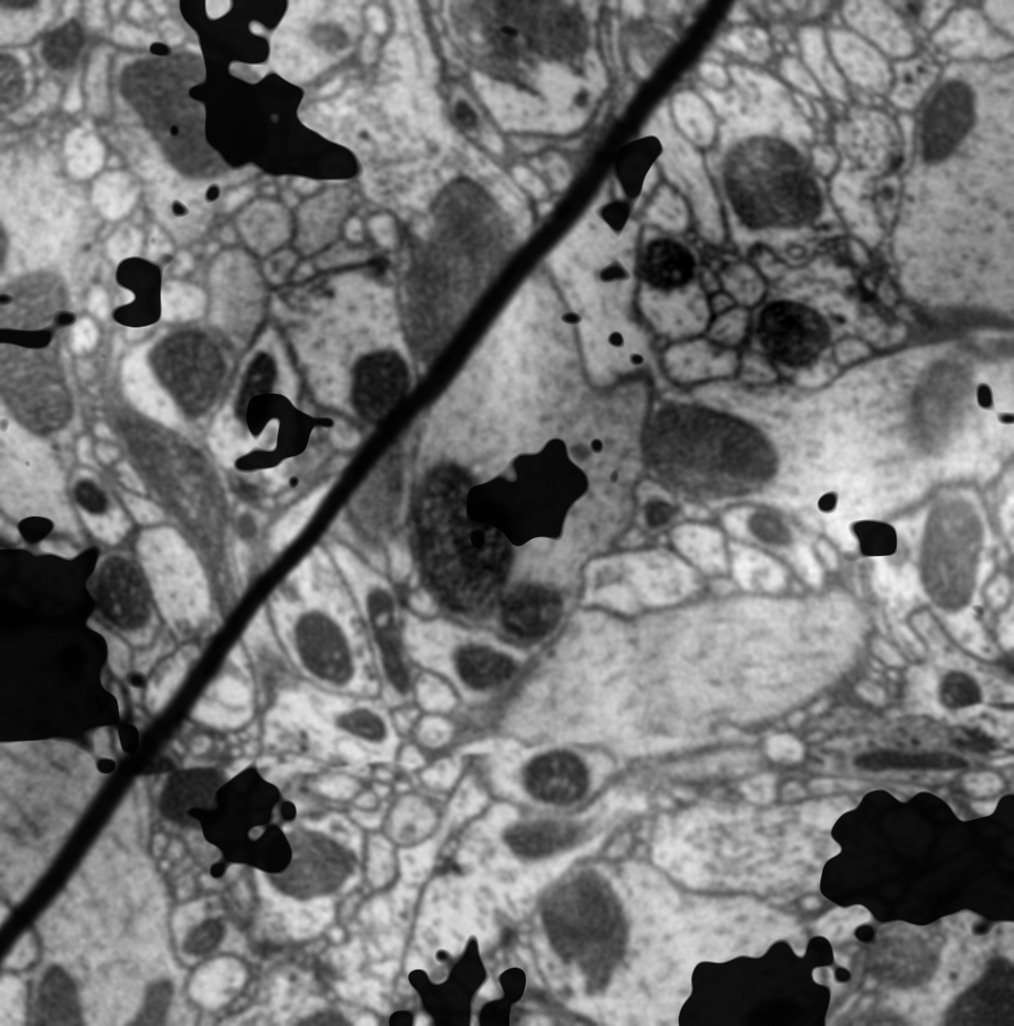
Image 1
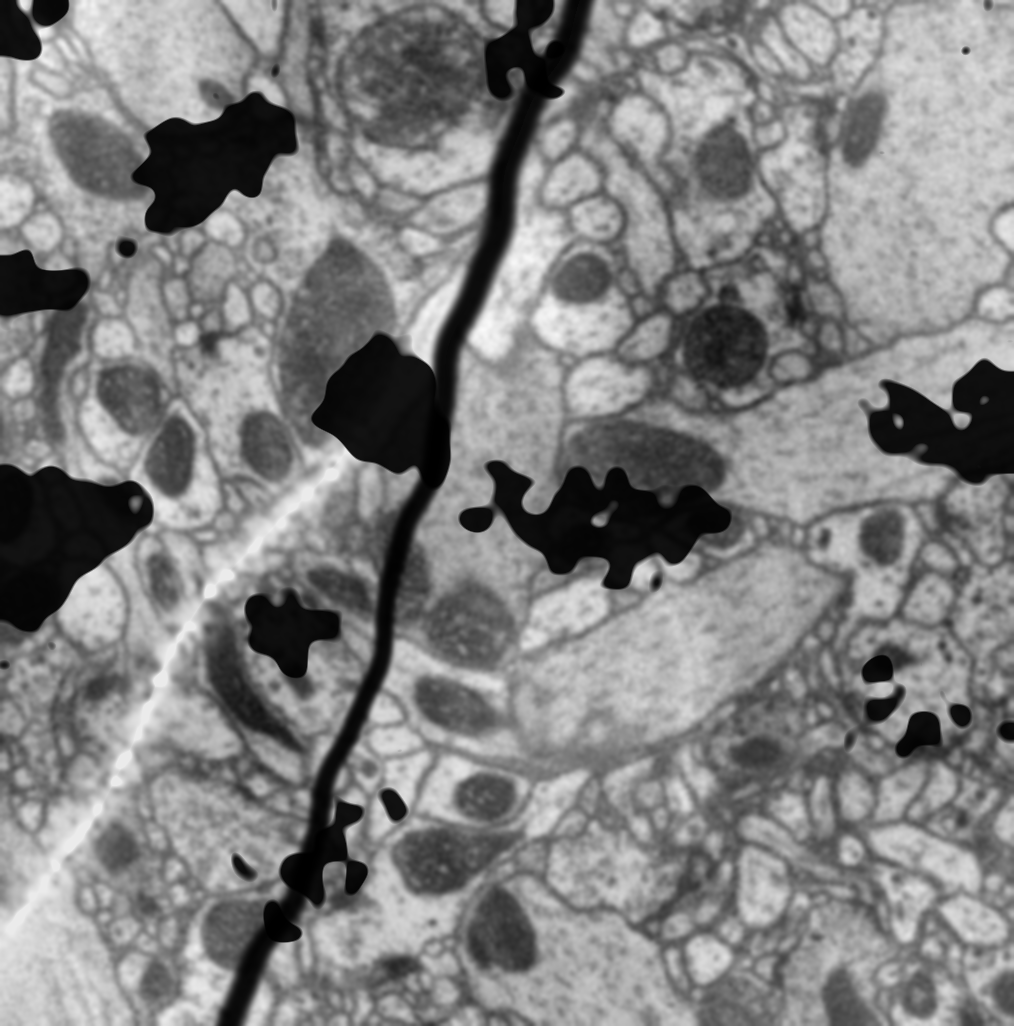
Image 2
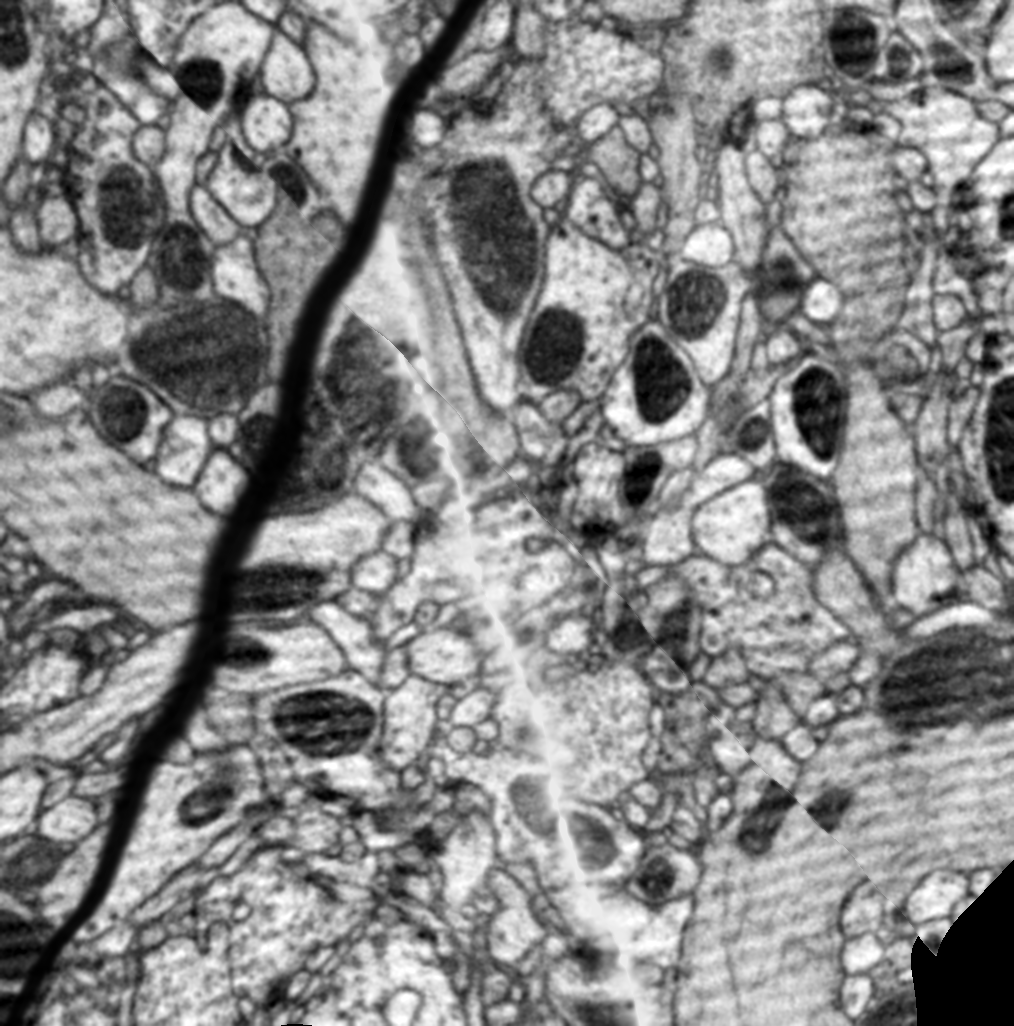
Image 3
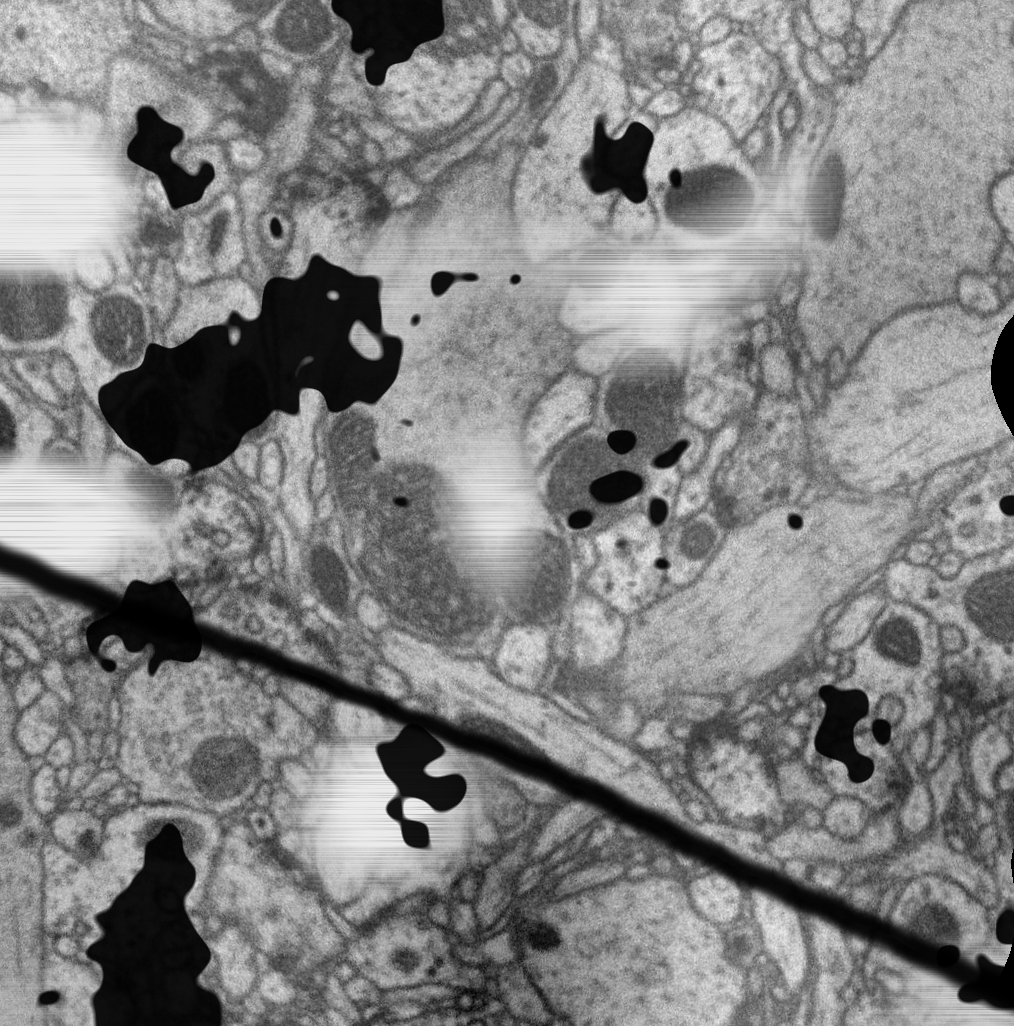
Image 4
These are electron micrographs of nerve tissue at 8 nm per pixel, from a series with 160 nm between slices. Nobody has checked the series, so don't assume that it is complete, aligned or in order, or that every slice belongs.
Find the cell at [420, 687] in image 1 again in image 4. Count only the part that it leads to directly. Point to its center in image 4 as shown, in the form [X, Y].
[394, 686]

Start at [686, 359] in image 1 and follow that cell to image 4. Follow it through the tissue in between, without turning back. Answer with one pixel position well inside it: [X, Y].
[566, 408]

